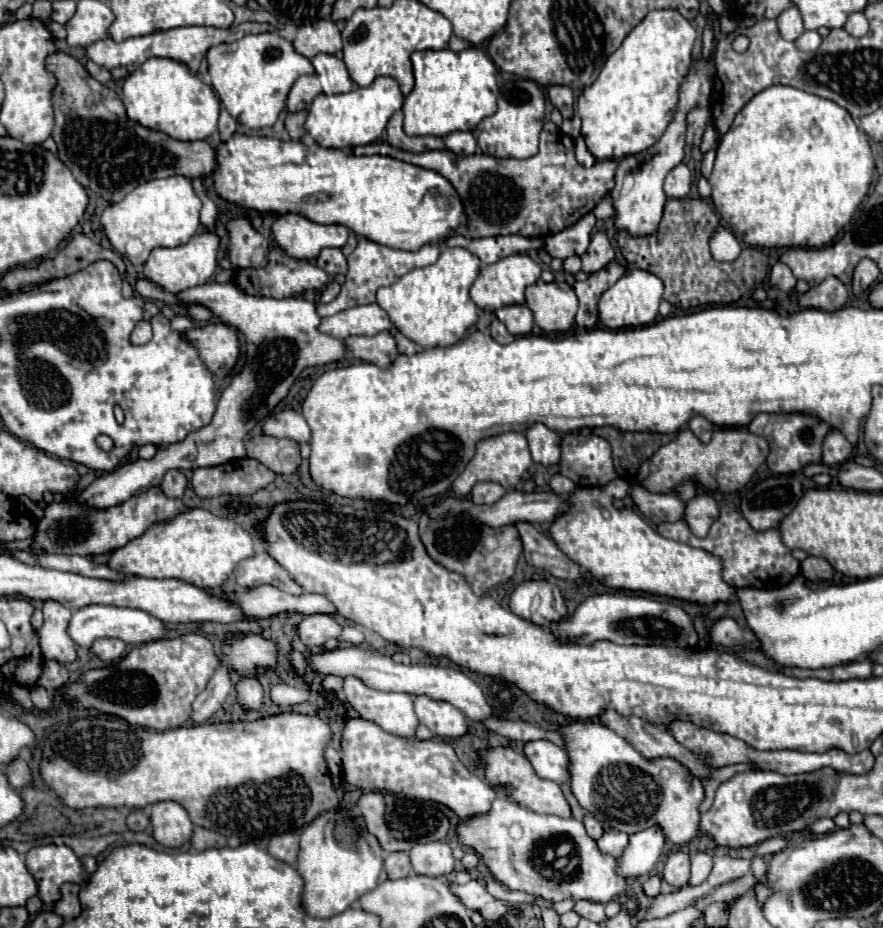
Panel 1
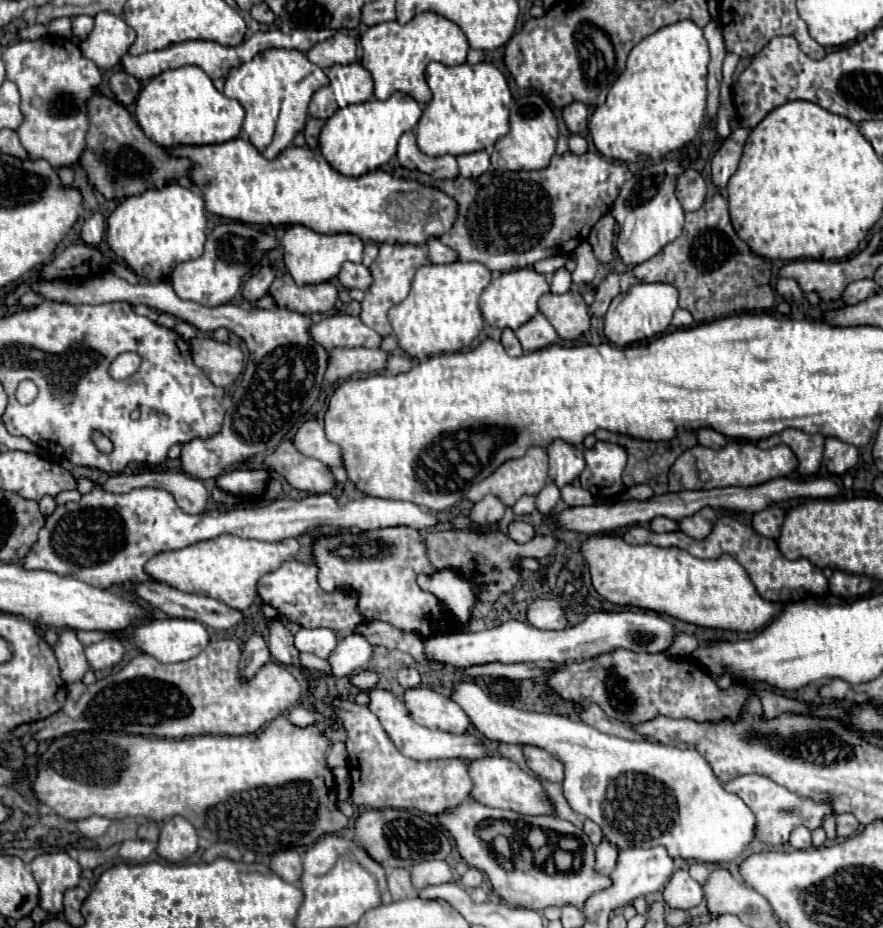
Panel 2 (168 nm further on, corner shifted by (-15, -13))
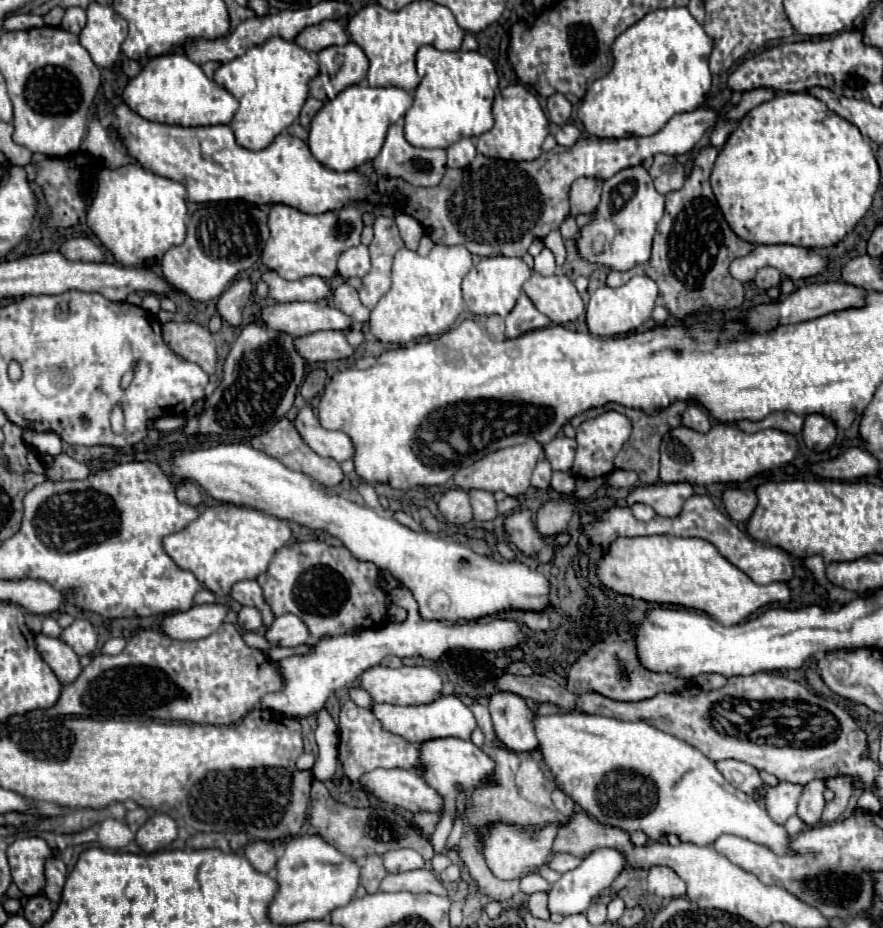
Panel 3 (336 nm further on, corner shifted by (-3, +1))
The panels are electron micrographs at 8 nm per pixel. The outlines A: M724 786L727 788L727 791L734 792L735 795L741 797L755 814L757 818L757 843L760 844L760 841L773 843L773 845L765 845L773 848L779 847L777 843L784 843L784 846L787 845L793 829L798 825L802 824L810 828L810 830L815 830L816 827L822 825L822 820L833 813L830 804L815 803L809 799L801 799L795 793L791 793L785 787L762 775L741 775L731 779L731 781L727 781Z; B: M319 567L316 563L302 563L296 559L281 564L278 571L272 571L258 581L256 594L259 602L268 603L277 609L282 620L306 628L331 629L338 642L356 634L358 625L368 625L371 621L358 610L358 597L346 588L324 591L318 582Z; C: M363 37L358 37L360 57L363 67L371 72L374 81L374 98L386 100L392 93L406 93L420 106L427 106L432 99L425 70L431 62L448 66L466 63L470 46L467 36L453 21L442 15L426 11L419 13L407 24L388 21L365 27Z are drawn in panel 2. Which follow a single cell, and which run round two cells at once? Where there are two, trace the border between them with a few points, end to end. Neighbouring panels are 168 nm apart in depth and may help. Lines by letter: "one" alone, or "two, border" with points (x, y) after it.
A: one
B: one
C: one

